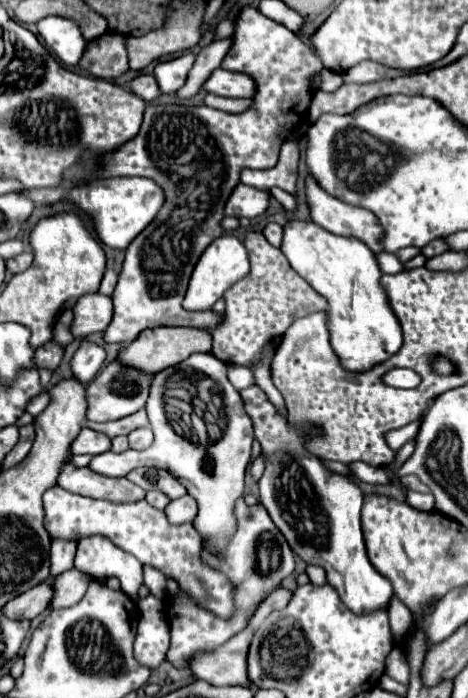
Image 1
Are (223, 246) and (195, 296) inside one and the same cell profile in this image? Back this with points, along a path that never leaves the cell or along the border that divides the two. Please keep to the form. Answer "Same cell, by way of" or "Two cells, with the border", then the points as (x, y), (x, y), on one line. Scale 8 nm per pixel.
Same cell, by way of (218, 259), (199, 278)

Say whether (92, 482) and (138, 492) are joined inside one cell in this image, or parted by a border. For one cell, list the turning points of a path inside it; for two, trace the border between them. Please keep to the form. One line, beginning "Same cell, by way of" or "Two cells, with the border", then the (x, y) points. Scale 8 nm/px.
Same cell, by way of (115, 488)

